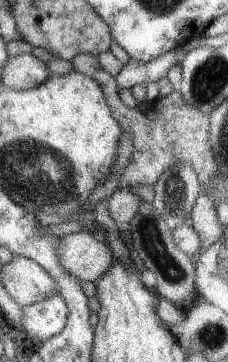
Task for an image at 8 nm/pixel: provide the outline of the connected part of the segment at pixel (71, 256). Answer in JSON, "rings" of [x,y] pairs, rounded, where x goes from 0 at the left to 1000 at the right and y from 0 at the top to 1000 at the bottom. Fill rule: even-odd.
{"rings":[[[377,635],[285,649],[250,677],[263,727],[351,776],[417,779],[496,724],[478,677],[412,657]]]}

